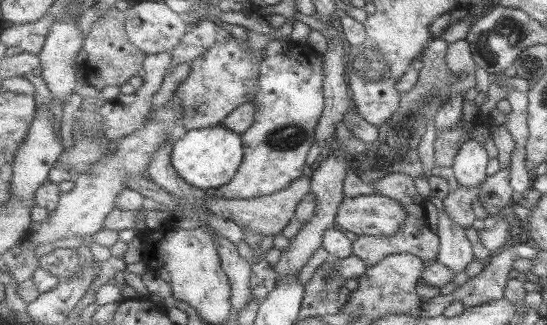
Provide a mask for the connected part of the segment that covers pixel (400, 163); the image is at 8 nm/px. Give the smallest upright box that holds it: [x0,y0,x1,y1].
[354,37,478,184]

